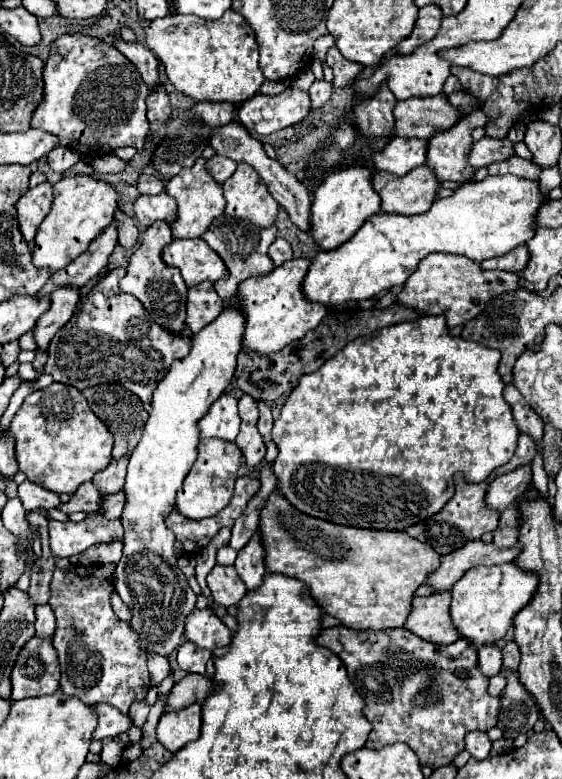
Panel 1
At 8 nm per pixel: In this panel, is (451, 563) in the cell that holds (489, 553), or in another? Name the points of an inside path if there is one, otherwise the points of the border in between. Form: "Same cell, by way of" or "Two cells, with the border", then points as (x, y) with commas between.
Same cell, by way of (470, 553)

